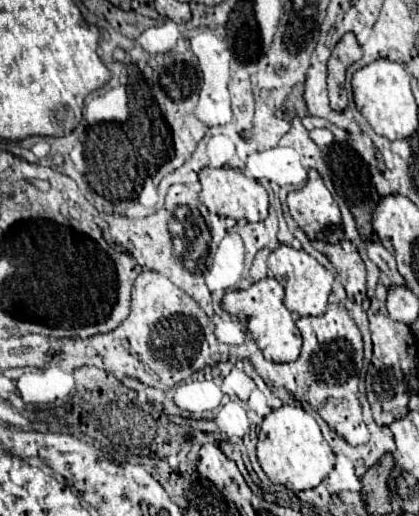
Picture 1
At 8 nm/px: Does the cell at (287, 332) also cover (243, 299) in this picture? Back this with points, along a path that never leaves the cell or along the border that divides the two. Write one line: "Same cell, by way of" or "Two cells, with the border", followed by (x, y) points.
Same cell, by way of (266, 314)

